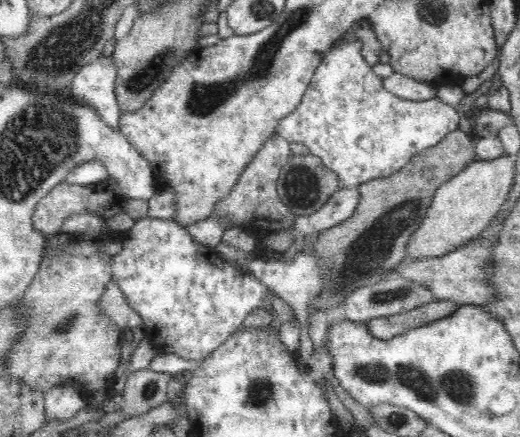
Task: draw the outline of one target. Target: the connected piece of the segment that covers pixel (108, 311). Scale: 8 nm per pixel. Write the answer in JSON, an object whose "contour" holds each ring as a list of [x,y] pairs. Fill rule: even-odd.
{"contour":[[[112,280],[106,286],[102,298],[97,302],[97,307],[99,312],[111,318],[111,321],[122,331],[143,324],[141,316],[130,306],[116,280]]]}

